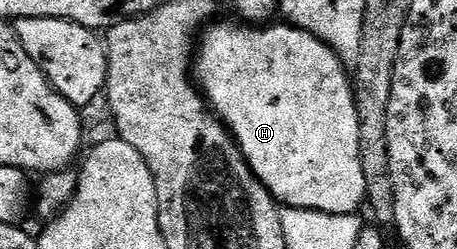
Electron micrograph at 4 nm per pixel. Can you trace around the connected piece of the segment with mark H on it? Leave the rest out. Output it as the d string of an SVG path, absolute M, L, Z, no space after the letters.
M220 21L211 24L201 34L196 45L196 56L192 61L192 73L196 78L196 84L202 96L206 98L218 120L230 130L230 134L238 142L238 149L246 156L246 162L257 175L262 186L273 195L275 201L283 206L306 208L334 215L357 214L361 210L361 205L364 205L366 201L366 180L364 179L364 167L360 159L360 119L354 102L355 86L352 84L351 74L350 77L346 74L349 73L347 66L342 64L341 59L336 55L336 51L332 51L332 47L328 47L323 41L316 39L316 35L298 29L295 25L266 23L259 27L254 23L233 25L230 21Z

